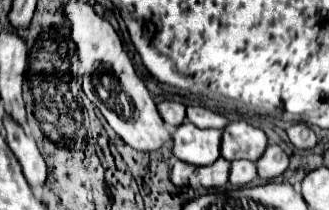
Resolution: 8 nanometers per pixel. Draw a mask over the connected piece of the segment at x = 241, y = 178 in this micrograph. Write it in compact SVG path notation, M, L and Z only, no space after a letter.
M232 161L230 169L230 185L232 187L246 187L258 179L256 163L252 161Z

